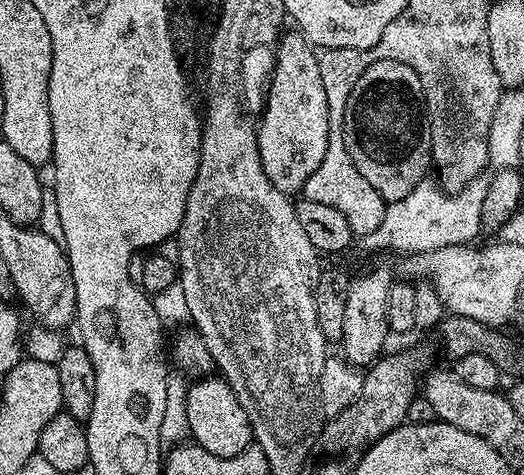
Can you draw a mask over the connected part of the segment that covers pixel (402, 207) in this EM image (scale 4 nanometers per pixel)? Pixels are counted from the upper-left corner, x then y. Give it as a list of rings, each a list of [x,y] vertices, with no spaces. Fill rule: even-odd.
[[[426,179],[406,195],[406,199],[389,201],[384,206],[382,223],[372,234],[362,237],[368,249],[397,249],[400,253],[419,255],[451,245],[466,245],[475,242],[482,233],[481,215],[483,199],[480,195],[471,197],[465,191],[449,195],[435,180]]]

